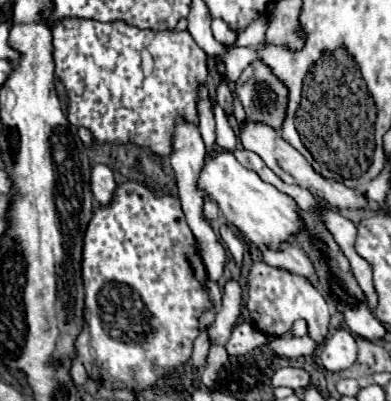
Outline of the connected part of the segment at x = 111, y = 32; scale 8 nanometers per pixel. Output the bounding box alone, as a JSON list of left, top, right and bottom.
[53,17,207,157]

